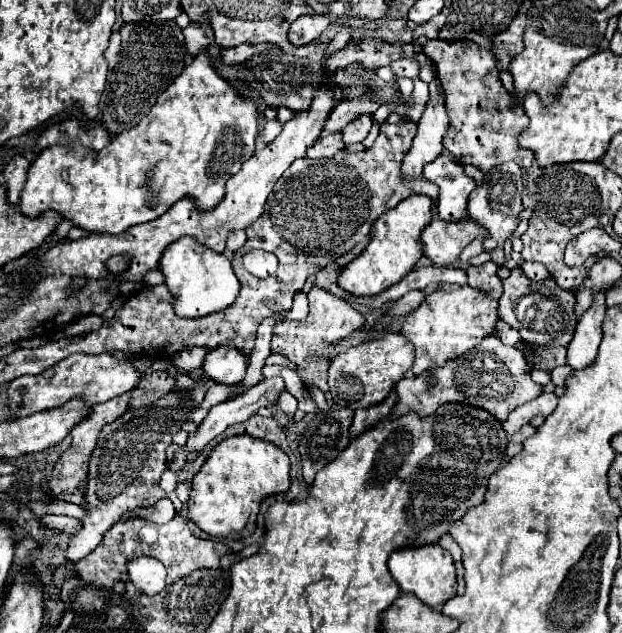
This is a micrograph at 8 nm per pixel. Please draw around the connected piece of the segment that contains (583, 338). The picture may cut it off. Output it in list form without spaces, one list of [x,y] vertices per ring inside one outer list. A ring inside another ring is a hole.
[[[605,292],[597,294],[593,302],[595,304],[579,320],[573,340],[567,346],[567,364],[573,370],[583,370],[591,366],[597,356],[597,348],[601,344],[601,336],[603,336],[601,326],[605,318]]]

